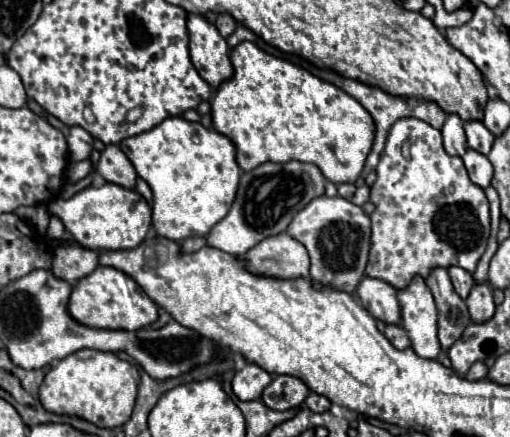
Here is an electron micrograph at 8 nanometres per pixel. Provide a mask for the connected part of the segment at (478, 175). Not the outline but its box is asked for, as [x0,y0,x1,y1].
[462,149,492,187]

